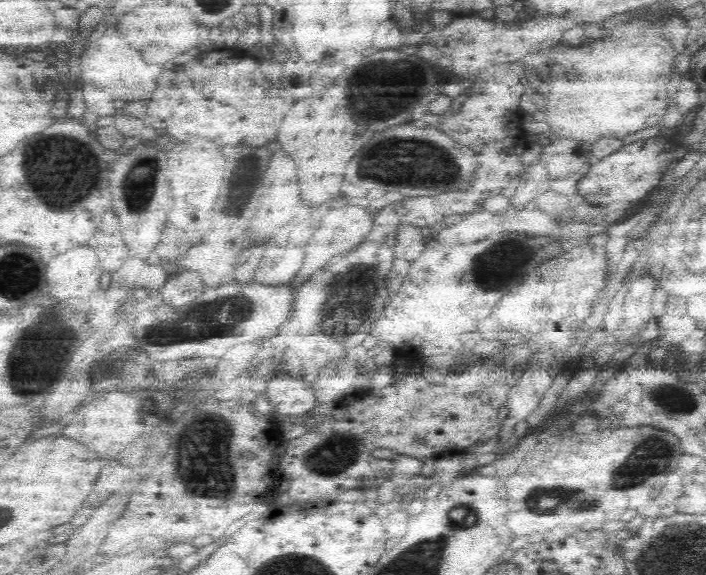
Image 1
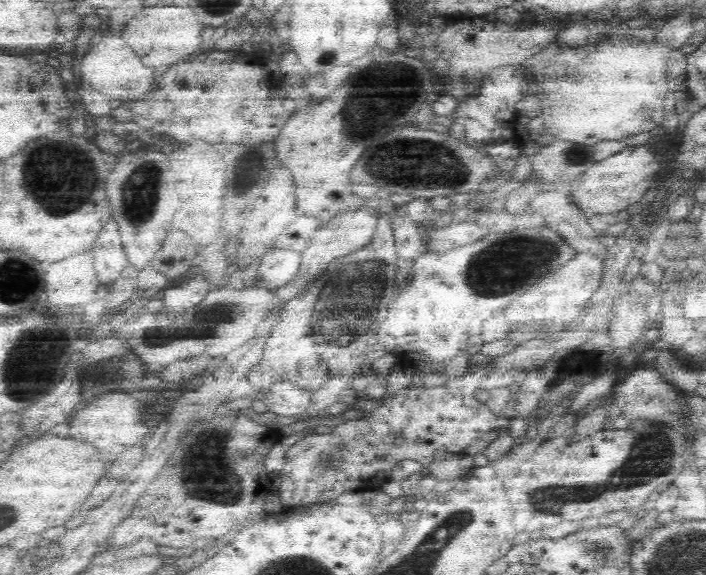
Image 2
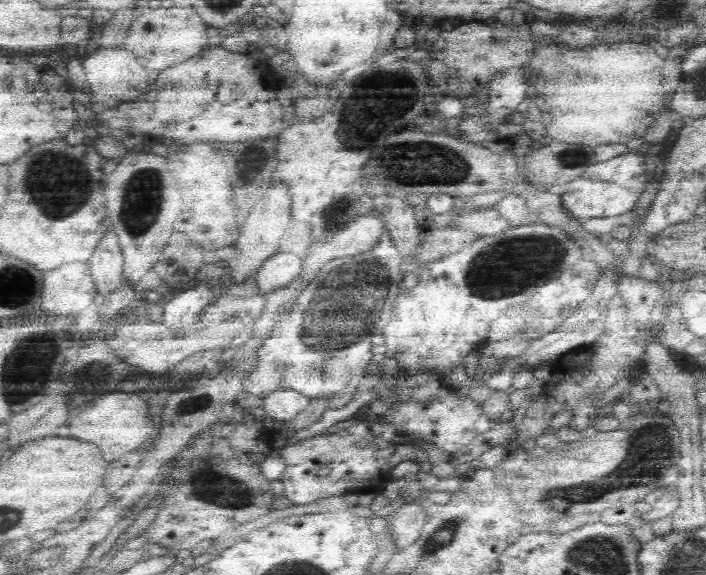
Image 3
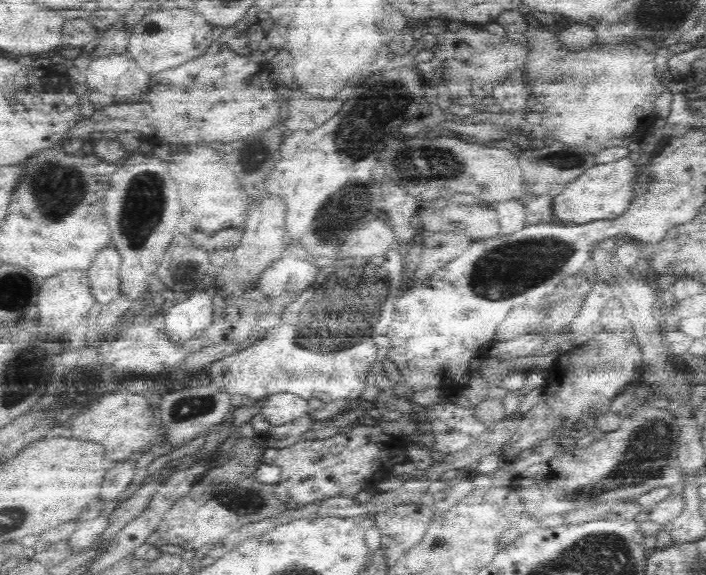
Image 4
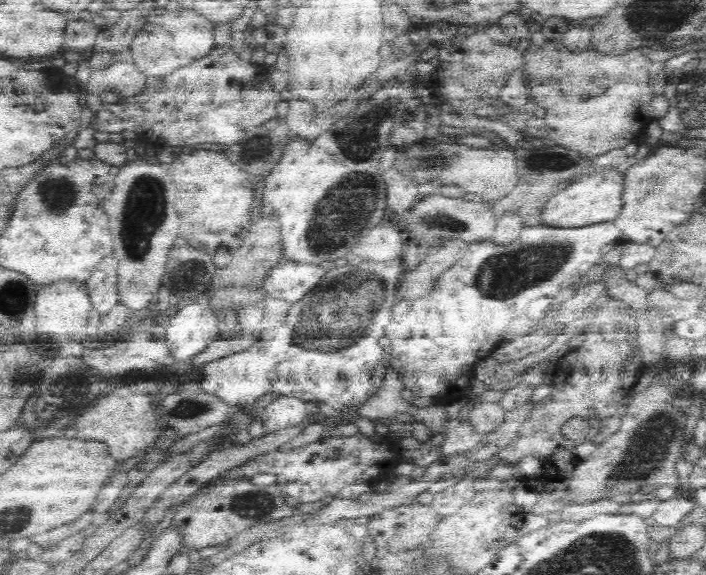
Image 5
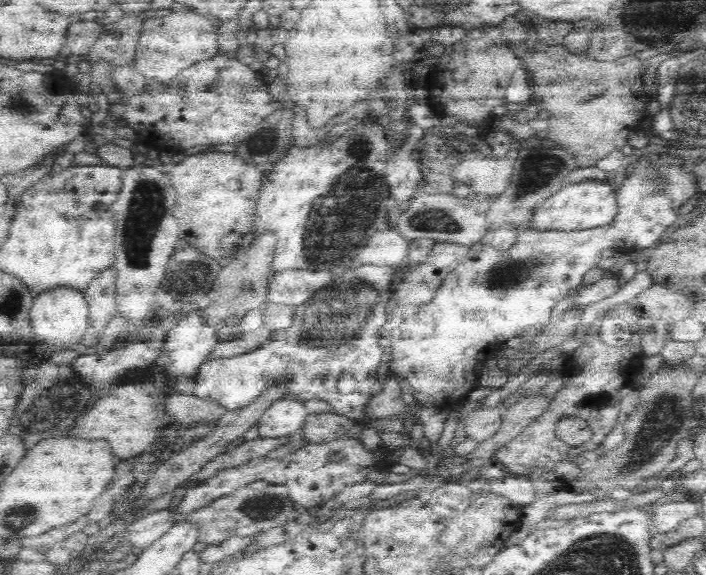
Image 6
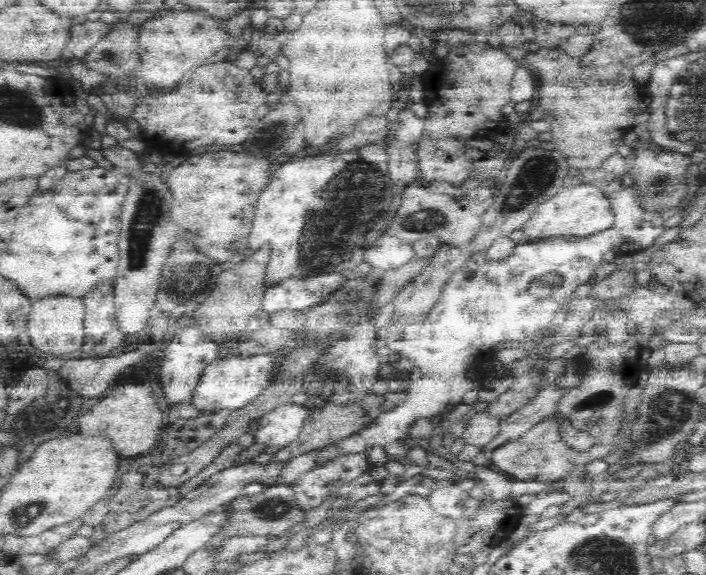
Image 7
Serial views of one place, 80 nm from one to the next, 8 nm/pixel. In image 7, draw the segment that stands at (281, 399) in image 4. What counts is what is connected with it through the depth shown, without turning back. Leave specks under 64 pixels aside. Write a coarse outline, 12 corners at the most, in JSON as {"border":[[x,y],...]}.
{"border":[[290,402],[256,421],[255,440],[280,448],[300,434],[309,412]]}

